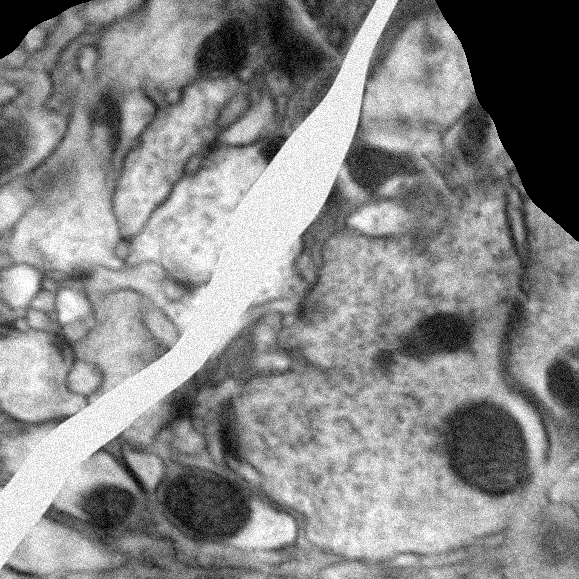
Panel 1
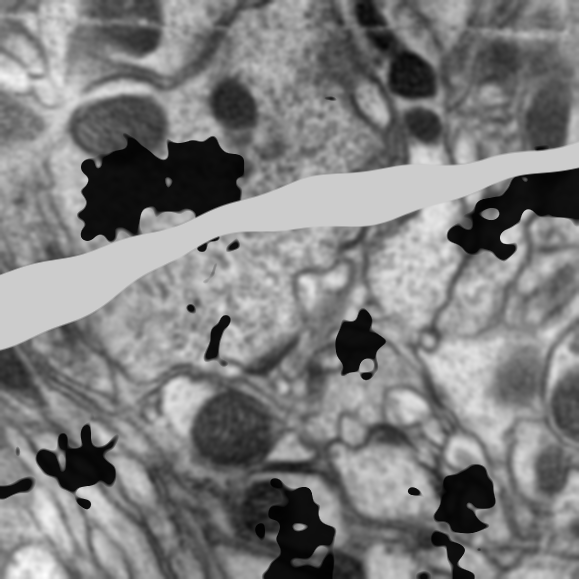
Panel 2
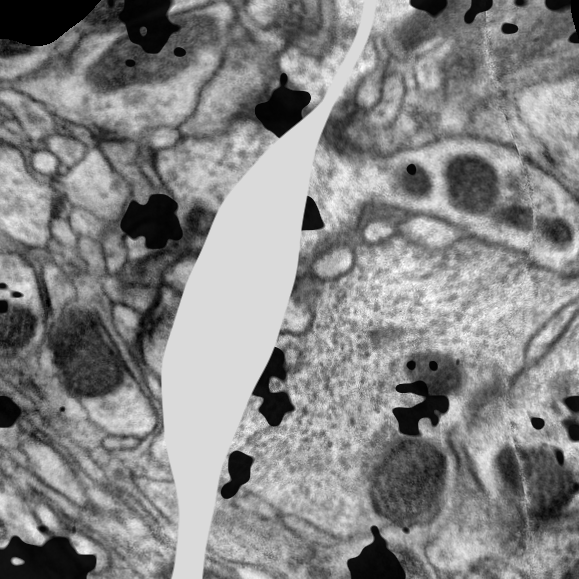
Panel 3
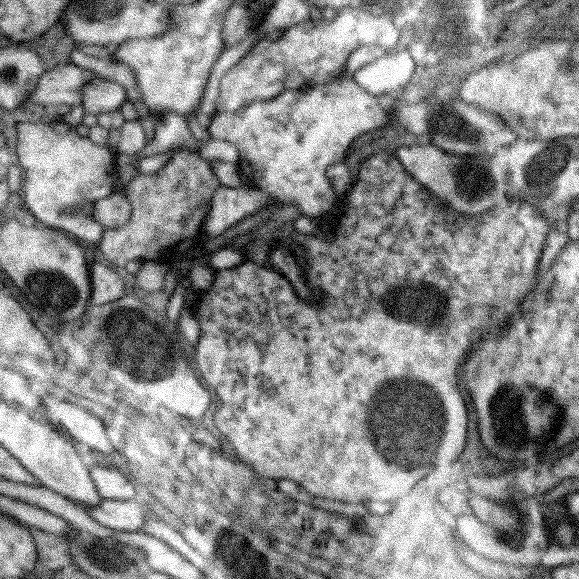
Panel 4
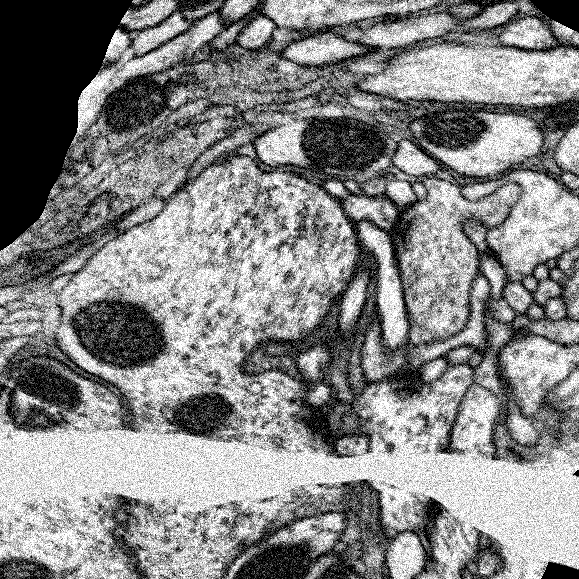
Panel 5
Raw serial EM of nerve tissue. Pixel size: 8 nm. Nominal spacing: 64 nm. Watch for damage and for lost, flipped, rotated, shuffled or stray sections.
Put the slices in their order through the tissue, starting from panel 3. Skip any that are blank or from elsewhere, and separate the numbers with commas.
3, 2, 1, 4, 5

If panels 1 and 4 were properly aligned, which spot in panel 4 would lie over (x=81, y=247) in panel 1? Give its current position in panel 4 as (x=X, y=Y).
(x=173, y=94)

